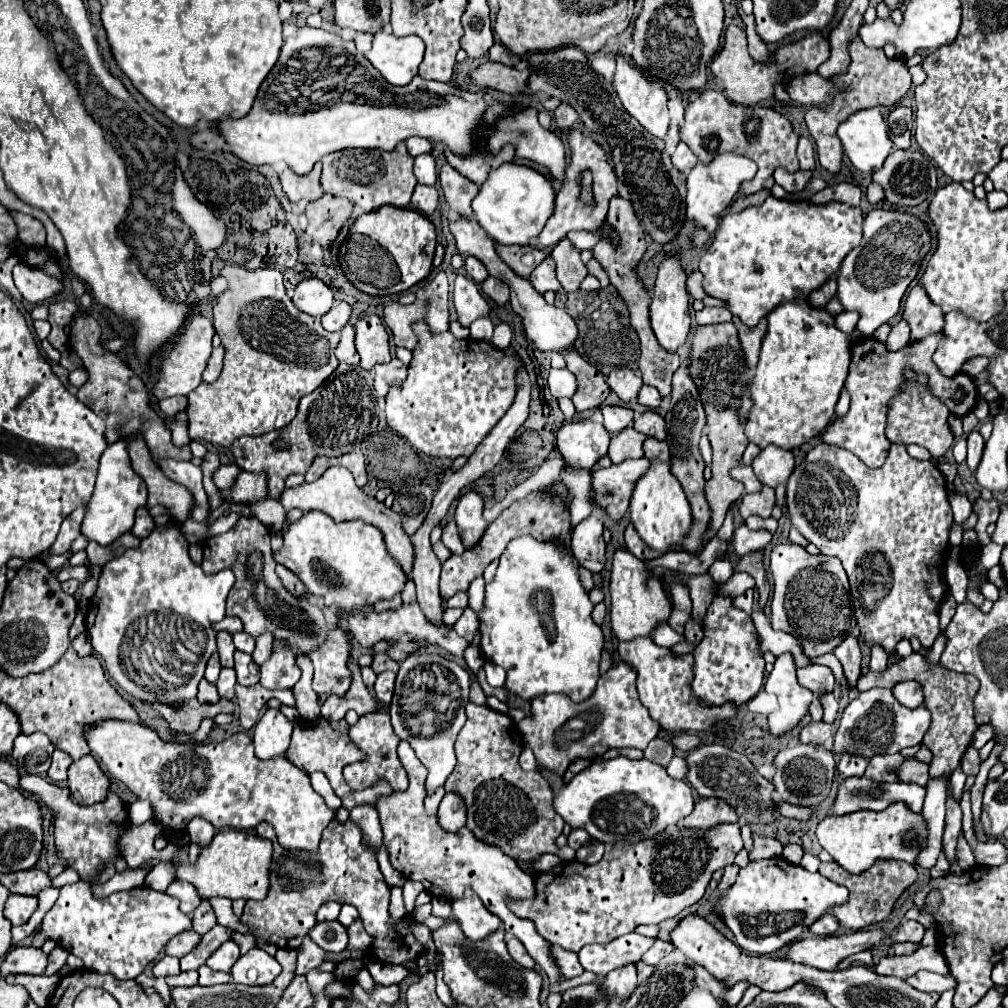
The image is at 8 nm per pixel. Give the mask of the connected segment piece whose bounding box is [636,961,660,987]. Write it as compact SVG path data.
M638 961L636 963L636 969L637 969L637 974L638 974L638 984L637 987L640 985L640 983L643 983L646 981L648 977L658 969L660 965L646 965L644 961Z

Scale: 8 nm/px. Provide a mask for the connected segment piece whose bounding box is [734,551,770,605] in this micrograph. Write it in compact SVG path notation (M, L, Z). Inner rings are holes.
M762 551L746 553L744 557L740 557L738 563L734 565L734 572L739 571L750 573L754 577L756 587L760 591L760 605L764 605L770 595L770 585L766 581L766 569L764 569L764 563L762 563Z

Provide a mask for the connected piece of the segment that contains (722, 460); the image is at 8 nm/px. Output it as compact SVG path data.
M718 323L698 327L690 341L690 377L698 383L700 401L706 411L706 433L712 447L712 479L706 483L706 499L710 503L710 533L706 541L710 541L716 531L722 527L726 511L732 503L742 497L742 483L730 477L730 469L736 467L736 461L742 457L748 439L744 435L744 421L740 421L740 401L748 387L750 373L744 361L744 351L738 341L736 327L732 323Z

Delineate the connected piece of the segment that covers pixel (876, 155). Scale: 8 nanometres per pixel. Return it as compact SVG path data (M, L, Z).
M870 107L850 115L838 125L838 137L852 165L858 171L876 171L884 165L892 151L888 125L878 107Z

